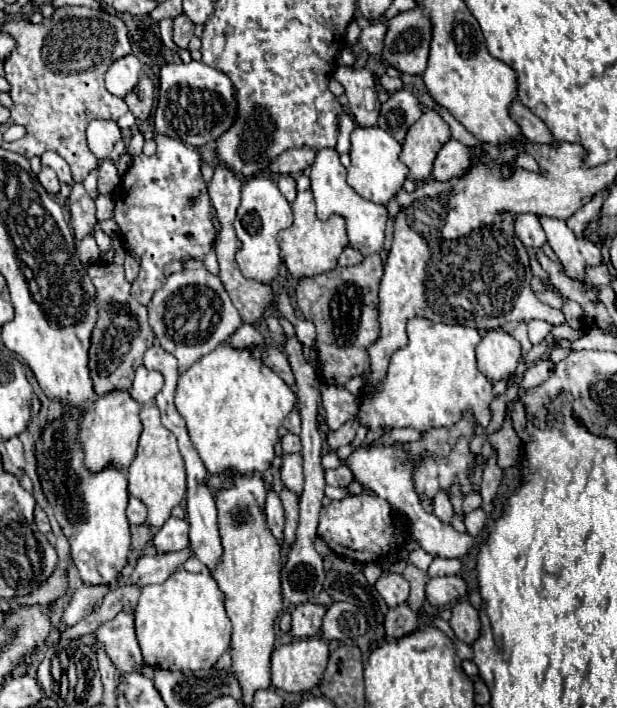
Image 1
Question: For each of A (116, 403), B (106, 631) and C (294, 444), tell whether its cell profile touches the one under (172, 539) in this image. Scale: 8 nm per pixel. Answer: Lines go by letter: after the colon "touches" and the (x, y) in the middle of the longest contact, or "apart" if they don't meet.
A: apart
B: apart
C: apart

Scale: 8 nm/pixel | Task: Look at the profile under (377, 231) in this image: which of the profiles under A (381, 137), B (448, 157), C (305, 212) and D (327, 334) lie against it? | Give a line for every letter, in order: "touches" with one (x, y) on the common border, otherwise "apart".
A: touches (359, 194)
B: apart
C: touches (330, 215)
D: touches (373, 253)

